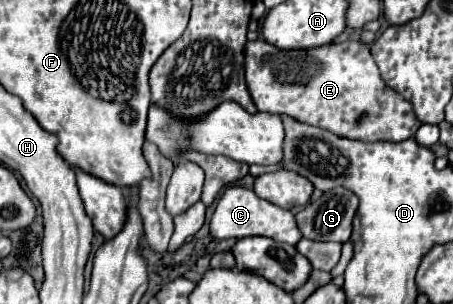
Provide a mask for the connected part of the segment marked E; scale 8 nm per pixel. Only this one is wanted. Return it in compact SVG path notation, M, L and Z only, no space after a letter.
M264 40L246 42L244 70L248 92L260 112L288 114L334 134L362 140L400 142L416 134L420 122L410 104L386 88L370 48L362 42L332 42L308 50L278 50Z

